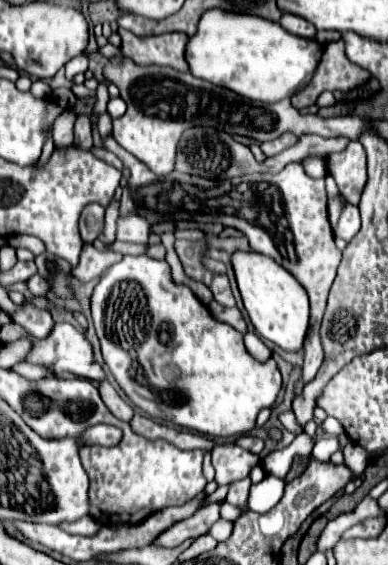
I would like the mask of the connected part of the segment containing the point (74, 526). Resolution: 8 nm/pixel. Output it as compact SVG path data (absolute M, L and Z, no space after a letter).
M90 515L80 517L80 519L76 519L76 521L62 521L62 523L58 523L56 527L60 527L60 529L66 531L66 533L76 533L76 535L92 535L92 533L96 533L96 531L100 529L100 527L96 525L96 521L90 519Z

